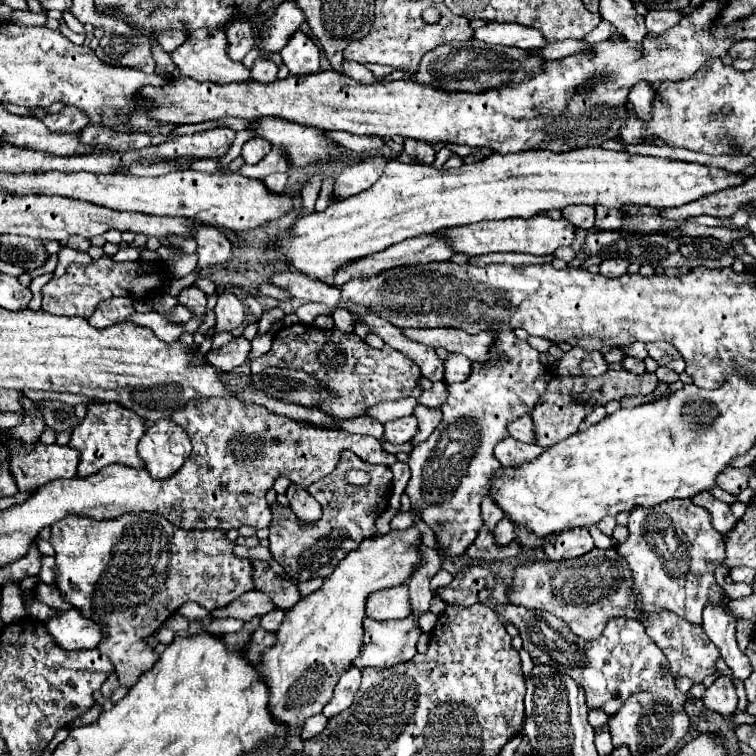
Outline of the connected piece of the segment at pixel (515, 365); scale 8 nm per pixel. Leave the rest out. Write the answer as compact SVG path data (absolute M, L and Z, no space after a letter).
M503 330L497 332L497 342L491 348L491 362L473 364L473 372L463 384L447 384L447 400L441 404L443 422L437 432L429 436L427 442L419 444L409 454L411 480L405 488L405 494L411 500L411 508L421 516L421 520L435 532L435 538L443 550L445 558L459 558L465 550L475 542L483 520L479 514L479 506L483 496L489 492L491 474L501 468L499 460L493 456L493 448L497 442L507 438L507 424L525 416L533 410L539 396L545 392L547 382L553 378L553 370L547 370L539 364L539 352L531 348L525 340L519 340L513 332Z

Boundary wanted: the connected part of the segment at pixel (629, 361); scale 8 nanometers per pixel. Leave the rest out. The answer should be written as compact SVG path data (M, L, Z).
M627 356L621 364L625 366L625 370L629 370L629 372L633 372L633 374L645 374L645 372L647 372L643 360L639 360L639 358L631 358L631 356Z

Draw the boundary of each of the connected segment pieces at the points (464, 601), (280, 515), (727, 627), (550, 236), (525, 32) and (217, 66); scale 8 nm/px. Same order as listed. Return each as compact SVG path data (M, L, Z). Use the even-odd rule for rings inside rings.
M469 566L461 568L461 572L449 586L437 588L433 594L441 598L445 604L459 604L467 608L477 602L485 602L493 592L493 584L495 574L489 568Z
M357 456L353 458L341 458L337 468L317 480L311 486L311 494L315 500L323 506L323 516L319 522L305 524L301 522L291 510L285 510L279 506L273 512L273 522L269 526L269 550L271 556L285 568L285 572L293 574L299 582L311 580L311 578L327 578L335 566L367 536L375 536L375 518L383 514L387 508L387 498L391 496L391 470L387 466L373 466ZM357 468L371 474L371 482L365 488L355 488L345 482L345 472Z
M725 598L721 604L707 604L707 608L703 610L703 630L709 636L709 640L719 648L719 654L725 660L725 664L731 668L733 678L735 680L747 680L747 676L751 674L751 664L749 664L749 658L737 648L735 618L727 612L727 602L729 602L729 598Z
M545 214L531 216L527 220L489 220L487 224L467 224L463 228L443 228L439 232L443 240L447 240L453 252L465 256L481 256L489 252L525 252L533 256L553 254L559 246L571 246L575 238L575 226L567 224L567 220L553 220Z
M487 22L485 26L477 28L473 32L475 40L487 42L487 44L499 44L499 46L515 46L515 48L543 48L547 42L543 34L531 26L521 24L499 24L499 22Z
M199 28L191 32L187 40L173 52L173 64L179 68L183 76L189 76L197 82L209 80L217 84L227 84L227 82L243 82L251 78L251 72L241 62L233 62L227 56L227 36L217 28Z

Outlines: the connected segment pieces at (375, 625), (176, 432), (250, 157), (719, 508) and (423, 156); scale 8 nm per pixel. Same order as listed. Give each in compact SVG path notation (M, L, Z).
M411 616L393 622L377 622L365 618L363 628L363 648L353 660L357 668L391 668L399 662L411 660L417 654L415 644L423 634Z
M159 420L139 440L139 458L155 480L173 476L191 454L189 436L171 420Z
M255 136L255 138L251 138L243 144L243 154L241 156L243 156L245 164L257 164L263 156L269 154L269 150L271 150L271 144L267 144L267 140Z
M699 492L699 496L691 498L693 504L699 504L701 508L705 508L711 516L711 524L721 532L729 532L729 528L733 528L737 519L730 511L730 506L725 502L711 496L711 492Z
M403 138L403 144L405 146L415 146L415 156L419 156L419 160L423 164L431 164L433 158L435 158L435 152L431 148L431 144L423 144L419 140L411 140L411 138Z

